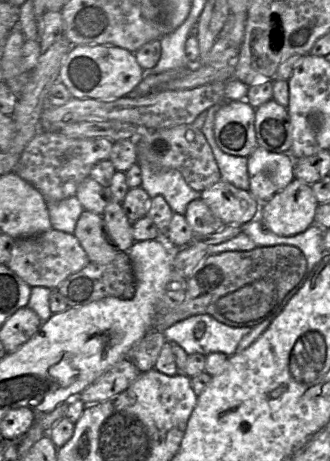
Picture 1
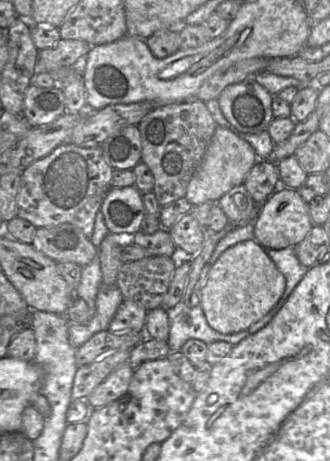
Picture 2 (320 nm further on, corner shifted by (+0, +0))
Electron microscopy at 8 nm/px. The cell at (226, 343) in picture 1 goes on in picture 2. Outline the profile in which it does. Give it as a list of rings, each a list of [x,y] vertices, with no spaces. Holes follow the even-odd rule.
[[[181,300],[169,311],[170,332],[167,343],[171,352],[181,351],[182,346],[190,339],[201,340],[207,345],[225,341],[235,346],[250,335],[248,329],[234,334],[215,331],[208,324],[201,305],[188,307]]]

